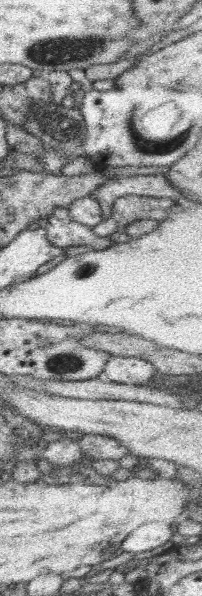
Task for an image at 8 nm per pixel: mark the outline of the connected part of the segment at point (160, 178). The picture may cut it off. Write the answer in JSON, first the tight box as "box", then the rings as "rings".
{"box":[94,173,181,219],"rings":[[[164,173],[108,177],[98,189],[94,189],[94,192],[100,199],[101,210],[106,219],[111,216],[113,201],[122,196],[134,195],[174,200],[181,195]]]}

